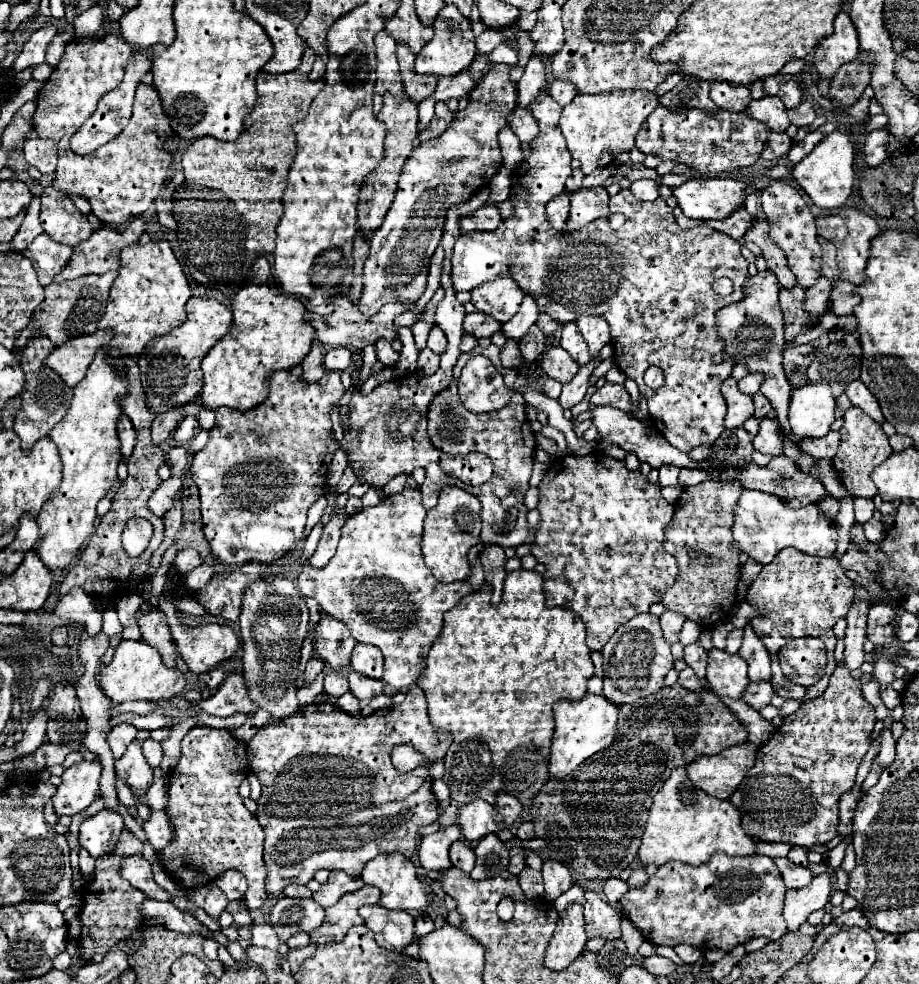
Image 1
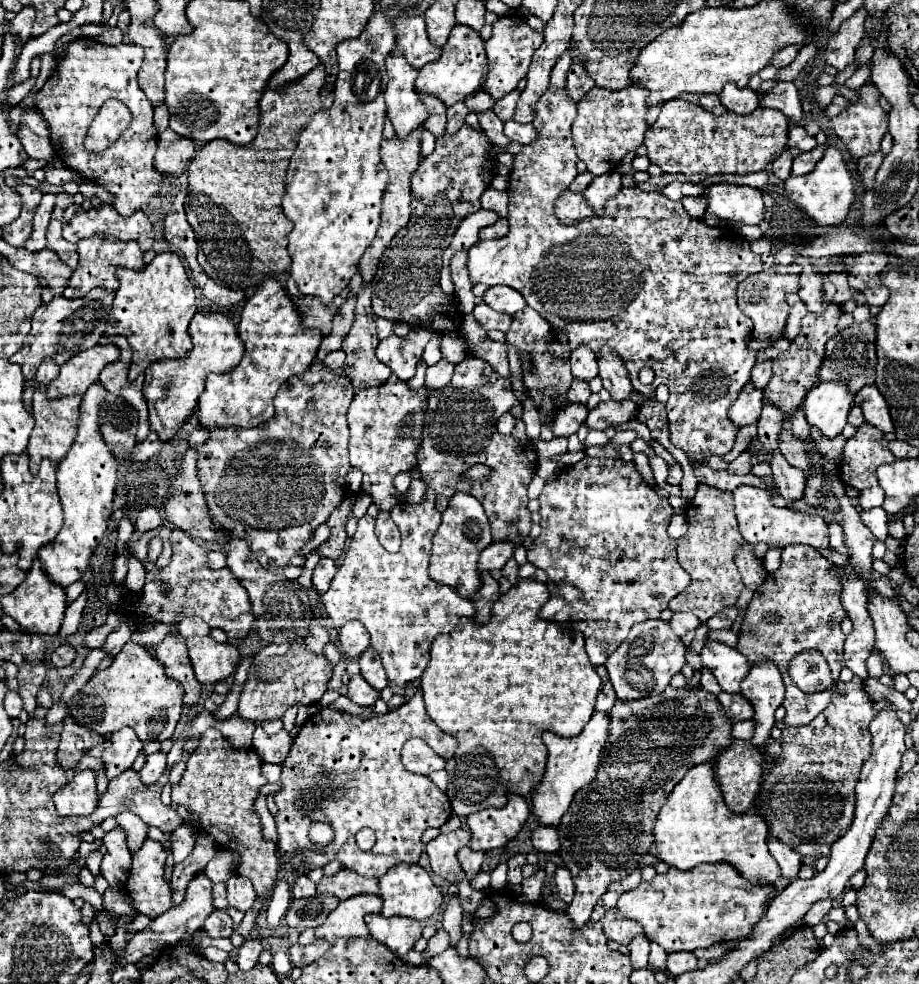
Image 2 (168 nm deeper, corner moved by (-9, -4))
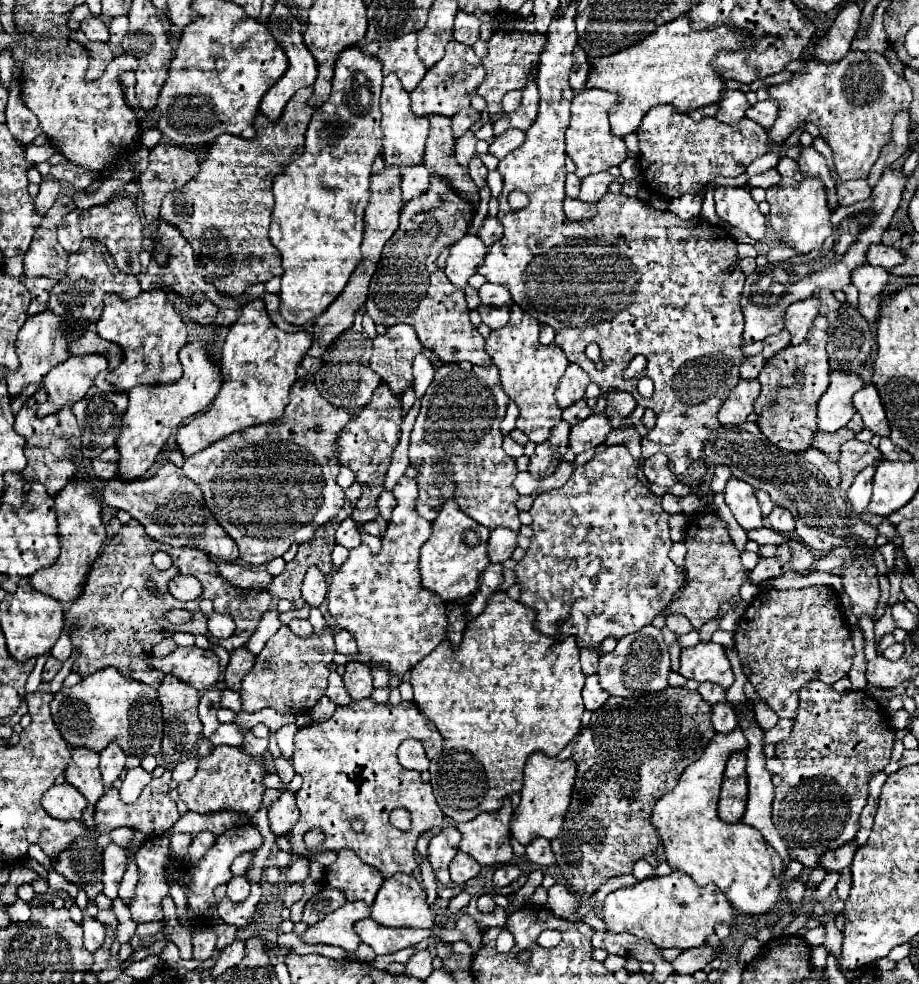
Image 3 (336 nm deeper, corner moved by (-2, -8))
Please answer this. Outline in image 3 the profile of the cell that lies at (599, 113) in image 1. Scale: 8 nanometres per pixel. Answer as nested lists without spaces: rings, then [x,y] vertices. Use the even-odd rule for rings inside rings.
[[[583,90],[577,92],[571,104],[571,124],[565,134],[565,152],[577,166],[575,176],[585,178],[603,170],[609,170],[611,166],[619,166],[625,158],[625,142],[623,138],[615,138],[609,132],[609,120],[607,120],[607,110],[615,104],[615,94],[603,92],[603,90]]]

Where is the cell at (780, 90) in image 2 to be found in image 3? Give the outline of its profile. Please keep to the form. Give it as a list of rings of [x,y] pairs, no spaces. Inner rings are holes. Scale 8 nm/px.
[[[765,100],[765,102],[757,102],[755,106],[751,106],[747,112],[745,112],[747,118],[755,120],[757,124],[761,124],[765,130],[769,130],[775,122],[775,116],[777,116],[777,104],[773,100]]]

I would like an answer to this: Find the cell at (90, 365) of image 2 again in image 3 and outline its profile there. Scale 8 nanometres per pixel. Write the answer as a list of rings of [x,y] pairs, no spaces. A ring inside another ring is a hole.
[[[69,356],[63,364],[51,368],[51,372],[43,378],[47,402],[39,404],[37,416],[43,418],[59,412],[63,406],[73,406],[87,394],[95,376],[107,370],[107,366],[105,356]]]

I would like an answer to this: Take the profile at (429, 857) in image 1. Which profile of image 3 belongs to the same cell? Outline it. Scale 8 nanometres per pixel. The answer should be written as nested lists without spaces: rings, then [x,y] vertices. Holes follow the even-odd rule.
[[[455,826],[443,828],[437,836],[429,842],[429,862],[433,866],[433,872],[441,884],[449,884],[449,862],[457,854],[457,846],[461,840],[461,832]]]

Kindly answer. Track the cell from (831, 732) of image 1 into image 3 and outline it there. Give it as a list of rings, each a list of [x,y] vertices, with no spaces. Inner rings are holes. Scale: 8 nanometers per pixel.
[[[811,682],[807,684],[807,688],[803,688],[803,692],[799,692],[799,708],[797,708],[797,716],[793,720],[793,730],[791,730],[791,736],[777,742],[775,744],[775,756],[779,760],[783,760],[783,772],[781,774],[775,774],[773,776],[773,792],[775,792],[775,800],[773,800],[773,820],[775,820],[775,826],[779,828],[779,834],[783,836],[783,840],[787,842],[787,848],[789,848],[789,854],[791,858],[799,860],[805,868],[815,868],[819,866],[821,862],[821,856],[827,852],[827,850],[837,850],[845,844],[849,844],[857,830],[859,830],[859,814],[863,810],[863,806],[867,804],[867,784],[871,780],[871,776],[879,770],[883,770],[887,764],[889,764],[889,758],[891,758],[891,752],[893,752],[893,742],[895,742],[895,736],[893,736],[893,728],[883,712],[883,708],[879,706],[879,702],[871,700],[865,692],[857,692],[857,690],[851,690],[851,692],[835,692],[831,686],[823,684],[823,682]]]

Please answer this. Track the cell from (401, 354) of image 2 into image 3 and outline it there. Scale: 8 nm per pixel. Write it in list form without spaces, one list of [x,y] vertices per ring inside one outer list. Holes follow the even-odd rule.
[[[409,324],[389,326],[385,334],[373,338],[371,370],[383,378],[395,396],[401,396],[409,386],[413,386],[411,364],[413,358],[423,352],[415,330]]]

